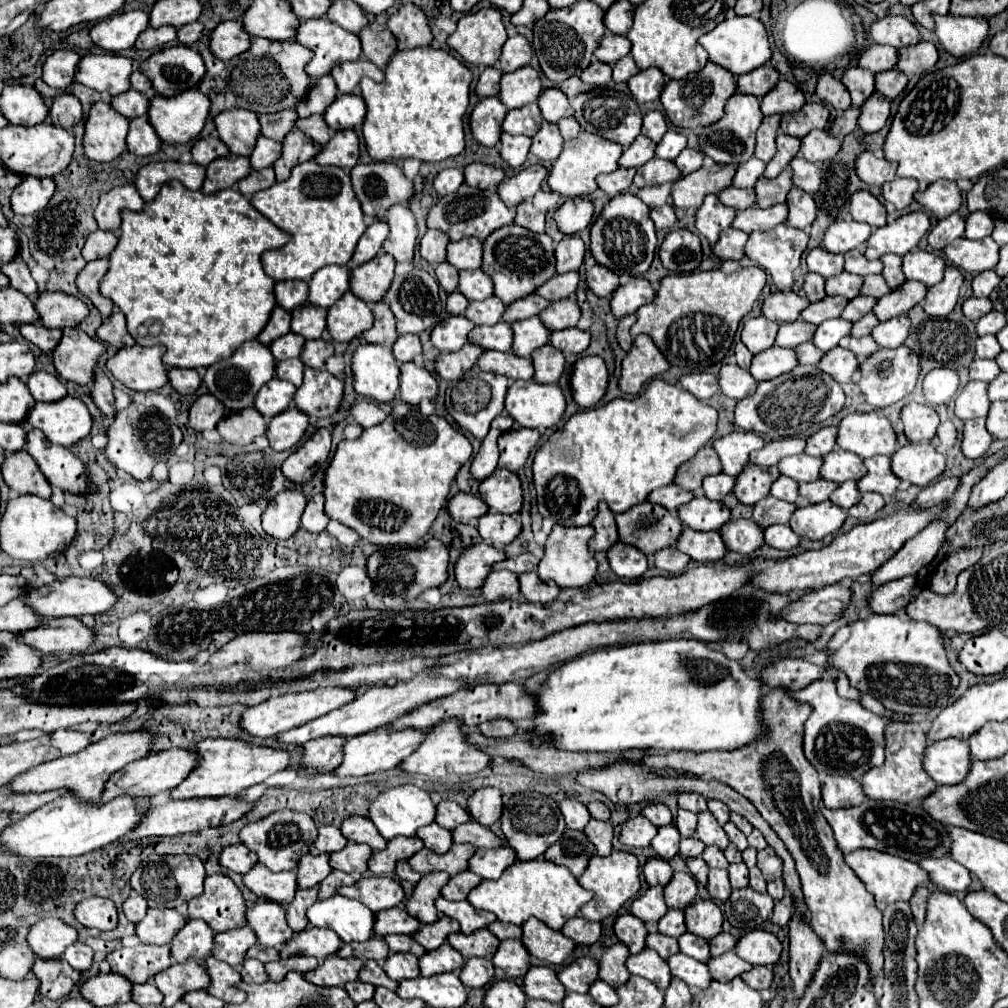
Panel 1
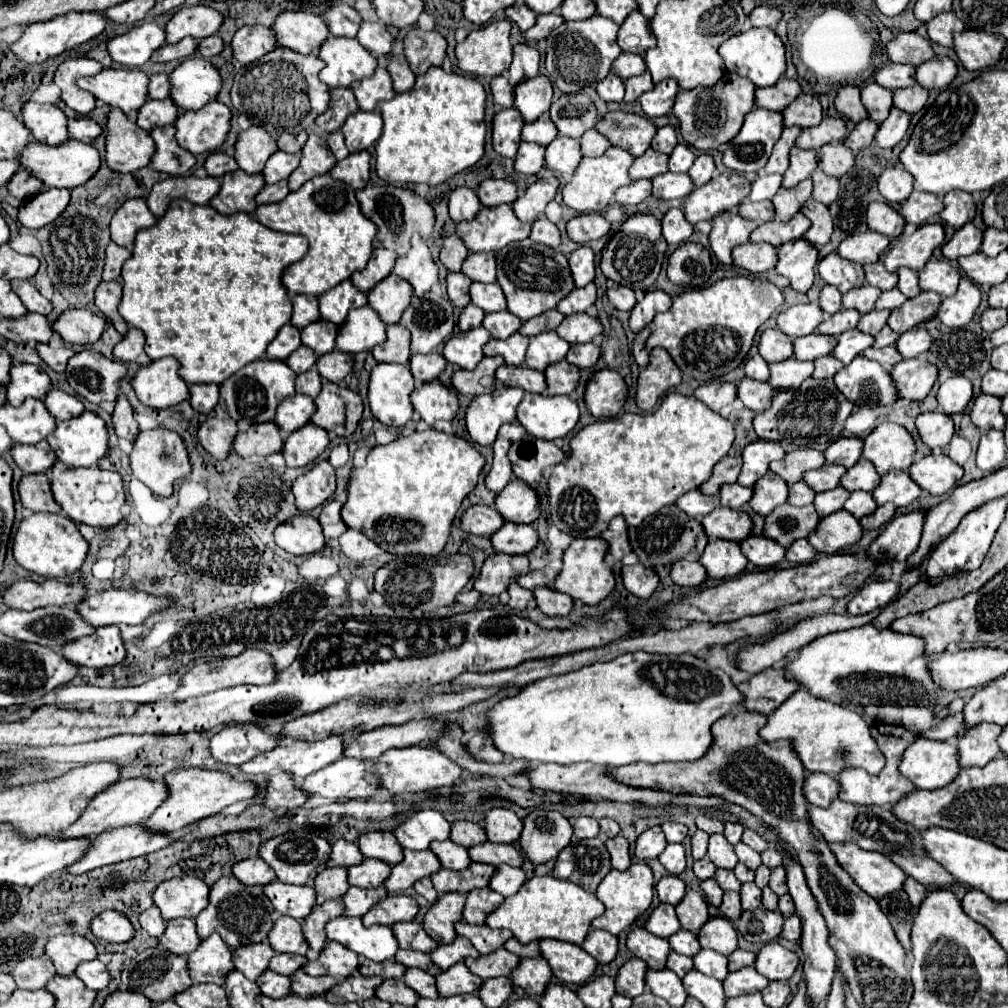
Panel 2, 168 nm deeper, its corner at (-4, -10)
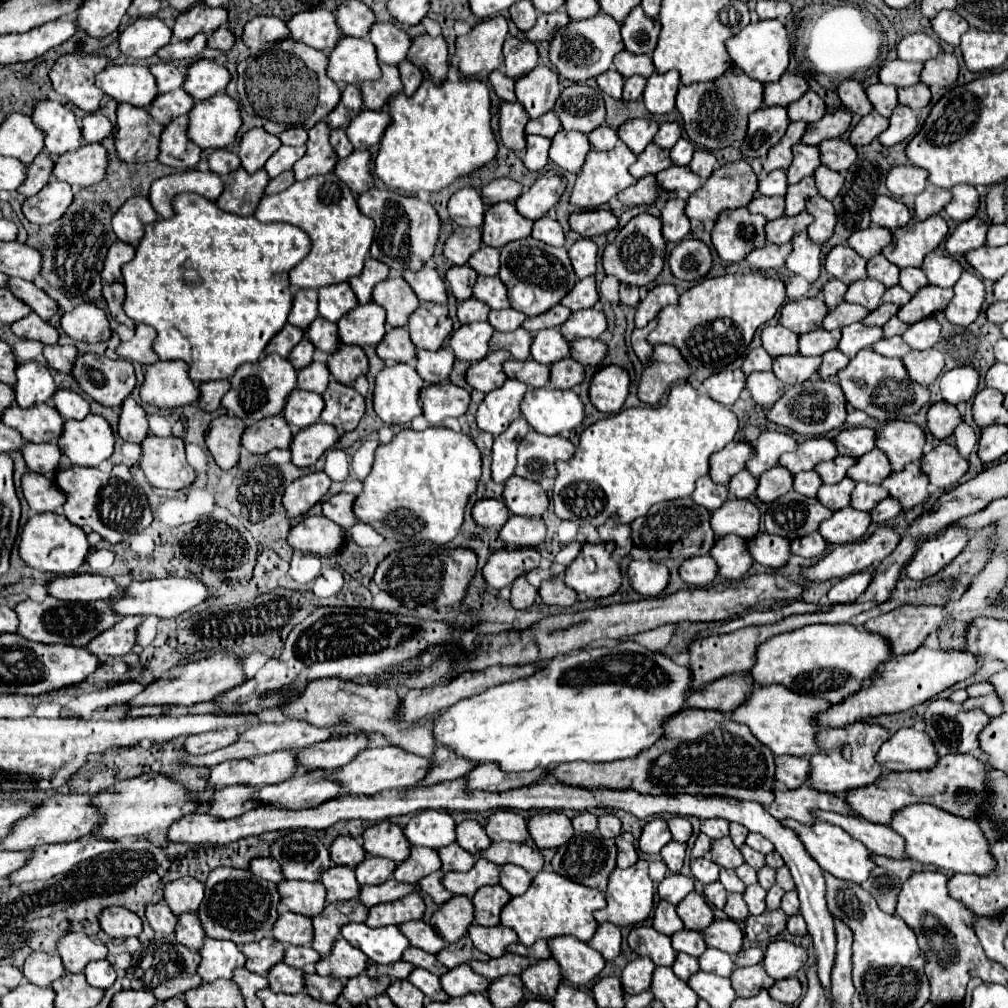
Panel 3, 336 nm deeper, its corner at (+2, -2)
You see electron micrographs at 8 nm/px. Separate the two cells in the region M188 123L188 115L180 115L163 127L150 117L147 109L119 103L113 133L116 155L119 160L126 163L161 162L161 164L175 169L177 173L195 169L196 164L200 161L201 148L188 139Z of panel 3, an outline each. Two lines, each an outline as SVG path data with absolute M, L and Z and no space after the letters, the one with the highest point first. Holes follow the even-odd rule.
M119 103L116 109L116 123L113 133L115 152L119 160L126 163L157 161L162 130L162 124L159 125L150 117L147 109L137 108L126 103Z
M180 115L163 127L159 141L157 162L177 173L195 169L200 161L201 148L187 136L188 115Z

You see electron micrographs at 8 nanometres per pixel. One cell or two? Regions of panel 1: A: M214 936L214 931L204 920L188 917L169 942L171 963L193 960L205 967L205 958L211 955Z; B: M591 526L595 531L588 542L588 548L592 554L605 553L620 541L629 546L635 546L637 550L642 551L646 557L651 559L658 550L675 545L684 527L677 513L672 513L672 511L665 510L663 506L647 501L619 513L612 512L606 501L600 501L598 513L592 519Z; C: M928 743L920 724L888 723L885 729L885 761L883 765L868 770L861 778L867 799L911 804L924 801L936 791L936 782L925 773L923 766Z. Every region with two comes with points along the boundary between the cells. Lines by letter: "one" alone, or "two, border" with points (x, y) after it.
A: one
B: two, border (615, 513), (614, 520), (619, 540)
C: one

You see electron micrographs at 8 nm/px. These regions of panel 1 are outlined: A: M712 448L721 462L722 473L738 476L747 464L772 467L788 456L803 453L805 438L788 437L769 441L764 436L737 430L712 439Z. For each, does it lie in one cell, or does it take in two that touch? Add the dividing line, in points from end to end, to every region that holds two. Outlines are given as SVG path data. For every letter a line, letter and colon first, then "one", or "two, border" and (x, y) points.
A: two, border (766, 440), (762, 447), (755, 449), (748, 456), (749, 462)

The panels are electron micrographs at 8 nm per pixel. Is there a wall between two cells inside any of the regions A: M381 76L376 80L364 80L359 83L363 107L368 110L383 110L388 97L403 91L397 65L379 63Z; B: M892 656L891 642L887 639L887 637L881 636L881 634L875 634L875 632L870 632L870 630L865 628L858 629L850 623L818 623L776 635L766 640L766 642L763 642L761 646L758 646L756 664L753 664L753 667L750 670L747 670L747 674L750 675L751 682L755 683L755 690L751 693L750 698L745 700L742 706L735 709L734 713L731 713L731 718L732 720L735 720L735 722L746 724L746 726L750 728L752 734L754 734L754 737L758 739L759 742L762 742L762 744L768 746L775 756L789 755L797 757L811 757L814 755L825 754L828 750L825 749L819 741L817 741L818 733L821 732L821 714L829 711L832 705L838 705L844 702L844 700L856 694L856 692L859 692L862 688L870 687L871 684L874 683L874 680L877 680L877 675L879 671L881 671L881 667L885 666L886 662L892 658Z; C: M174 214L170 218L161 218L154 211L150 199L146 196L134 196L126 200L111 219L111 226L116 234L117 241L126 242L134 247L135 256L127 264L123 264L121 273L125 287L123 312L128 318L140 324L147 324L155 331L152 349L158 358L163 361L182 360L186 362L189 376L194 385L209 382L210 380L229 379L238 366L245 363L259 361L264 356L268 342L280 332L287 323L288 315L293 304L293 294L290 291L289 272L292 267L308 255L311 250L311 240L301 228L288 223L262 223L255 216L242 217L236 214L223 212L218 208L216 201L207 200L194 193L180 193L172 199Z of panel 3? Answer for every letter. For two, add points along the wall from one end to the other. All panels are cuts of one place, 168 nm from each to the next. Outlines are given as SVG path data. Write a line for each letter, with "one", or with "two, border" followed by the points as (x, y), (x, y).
A: one
B: two, border (755, 685), (781, 683), (799, 694), (821, 697), (832, 704)
C: two, border (158, 216), (153, 222), (147, 223), (143, 227), (143, 233), (134, 248)

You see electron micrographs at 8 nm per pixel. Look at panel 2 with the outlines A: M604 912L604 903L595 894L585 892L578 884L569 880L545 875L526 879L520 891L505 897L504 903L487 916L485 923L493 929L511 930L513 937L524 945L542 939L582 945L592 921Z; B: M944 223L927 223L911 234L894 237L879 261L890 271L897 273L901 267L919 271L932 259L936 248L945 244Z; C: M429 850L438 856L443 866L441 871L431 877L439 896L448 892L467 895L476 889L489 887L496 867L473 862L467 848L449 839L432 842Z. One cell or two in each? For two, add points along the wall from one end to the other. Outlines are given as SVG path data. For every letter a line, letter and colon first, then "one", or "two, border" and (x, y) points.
A: one
B: one
C: two, border (472, 860), (467, 867), (460, 870), (443, 867)

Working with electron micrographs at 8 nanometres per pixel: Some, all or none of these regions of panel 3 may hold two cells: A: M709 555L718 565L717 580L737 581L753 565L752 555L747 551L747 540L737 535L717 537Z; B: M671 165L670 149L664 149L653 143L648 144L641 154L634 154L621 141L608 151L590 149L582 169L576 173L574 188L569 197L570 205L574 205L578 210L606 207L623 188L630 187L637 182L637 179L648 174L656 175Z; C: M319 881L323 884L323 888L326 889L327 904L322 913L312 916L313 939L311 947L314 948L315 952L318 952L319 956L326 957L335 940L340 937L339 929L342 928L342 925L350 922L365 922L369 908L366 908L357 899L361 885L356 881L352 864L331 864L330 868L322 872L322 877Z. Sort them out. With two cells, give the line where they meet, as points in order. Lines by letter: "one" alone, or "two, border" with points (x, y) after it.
A: one
B: two, border (637, 154), (628, 169), (637, 178)
C: two, border (356, 899), (352, 898), (327, 903)

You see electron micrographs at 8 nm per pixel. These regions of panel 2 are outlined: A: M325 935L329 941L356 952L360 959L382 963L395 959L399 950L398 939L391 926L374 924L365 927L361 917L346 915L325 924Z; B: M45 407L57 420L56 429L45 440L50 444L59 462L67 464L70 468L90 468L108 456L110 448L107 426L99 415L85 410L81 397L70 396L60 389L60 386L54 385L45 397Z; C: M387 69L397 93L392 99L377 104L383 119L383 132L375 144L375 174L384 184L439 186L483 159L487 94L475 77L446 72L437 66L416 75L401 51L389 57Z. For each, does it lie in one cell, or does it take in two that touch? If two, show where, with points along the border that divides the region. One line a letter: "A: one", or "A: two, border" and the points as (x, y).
A: one
B: two, border (85, 411), (75, 417), (57, 421)
C: two, border (417, 75), (408, 91), (397, 93)

